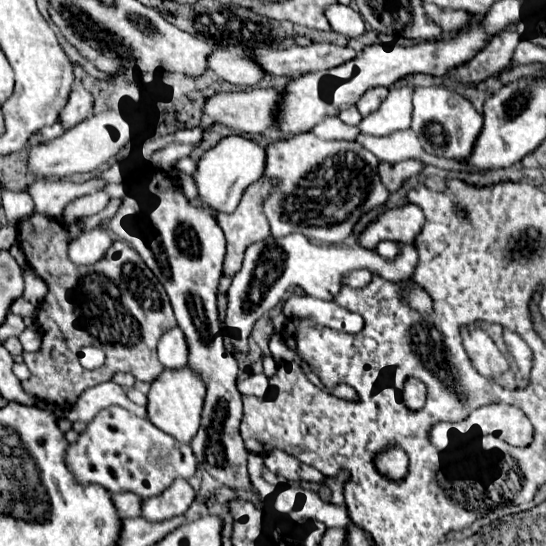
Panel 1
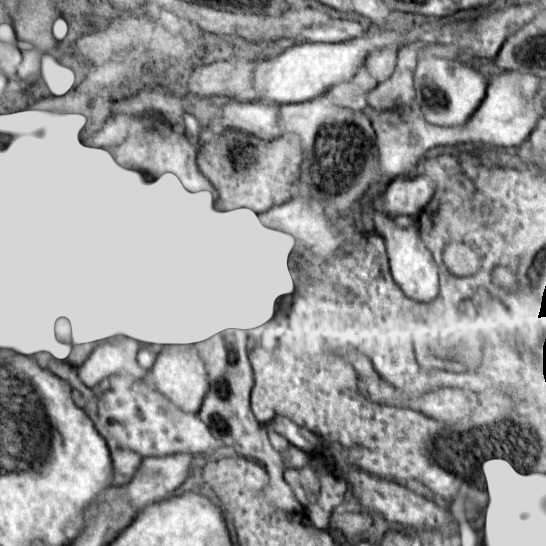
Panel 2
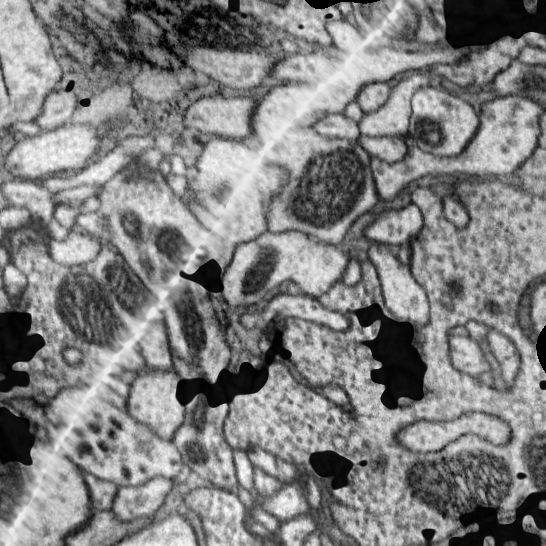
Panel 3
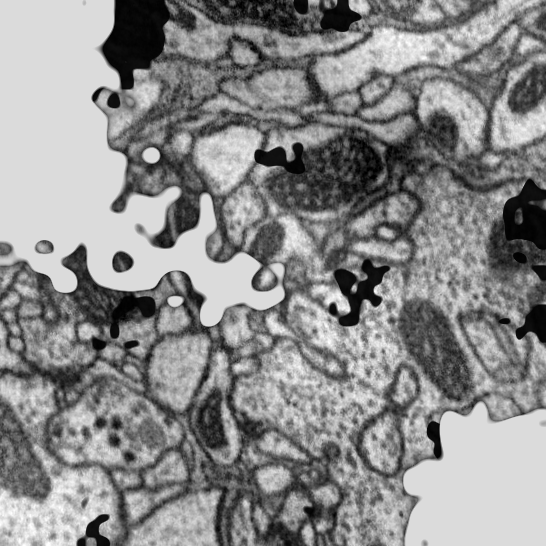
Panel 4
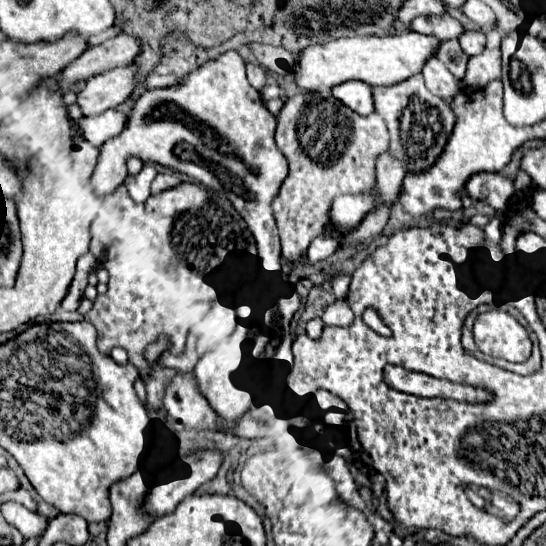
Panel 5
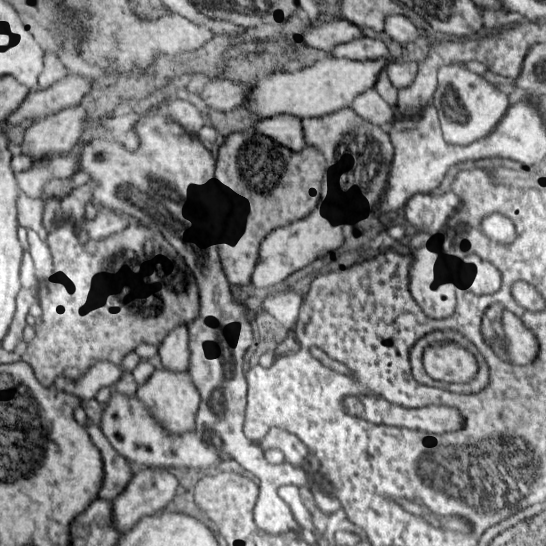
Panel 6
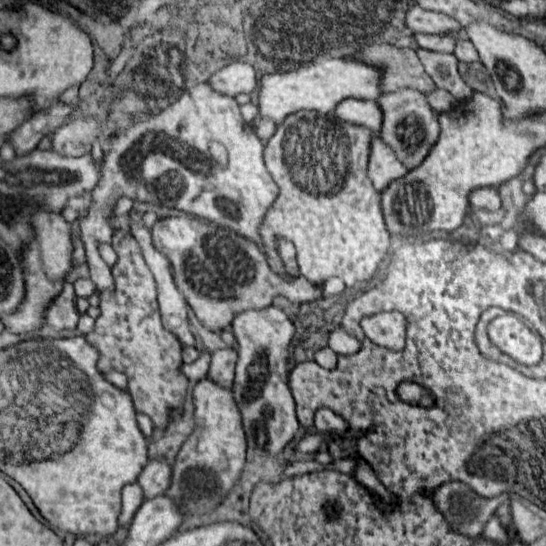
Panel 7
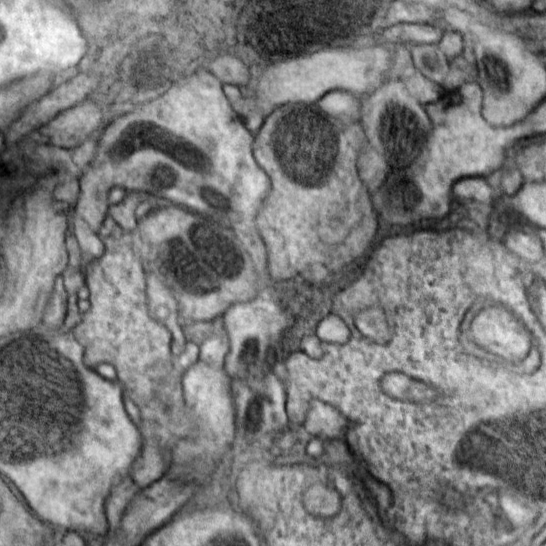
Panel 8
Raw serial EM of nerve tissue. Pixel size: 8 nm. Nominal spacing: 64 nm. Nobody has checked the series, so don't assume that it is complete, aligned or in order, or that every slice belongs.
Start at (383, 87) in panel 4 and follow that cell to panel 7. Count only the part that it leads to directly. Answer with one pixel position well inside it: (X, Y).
(466, 51)

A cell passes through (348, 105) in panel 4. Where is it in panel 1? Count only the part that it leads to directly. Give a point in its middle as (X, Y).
(350, 117)

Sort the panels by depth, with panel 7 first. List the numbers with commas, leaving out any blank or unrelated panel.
7, 8, 5, 6, 2, 3, 1, 4

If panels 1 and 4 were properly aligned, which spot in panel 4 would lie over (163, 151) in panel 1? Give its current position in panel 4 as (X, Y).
(168, 126)

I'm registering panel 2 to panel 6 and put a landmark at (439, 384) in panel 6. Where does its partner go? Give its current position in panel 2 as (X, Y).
(442, 363)

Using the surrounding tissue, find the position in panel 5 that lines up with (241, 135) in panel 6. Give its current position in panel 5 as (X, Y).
(305, 101)

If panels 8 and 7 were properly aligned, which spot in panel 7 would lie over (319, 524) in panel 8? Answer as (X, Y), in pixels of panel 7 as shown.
(329, 533)

